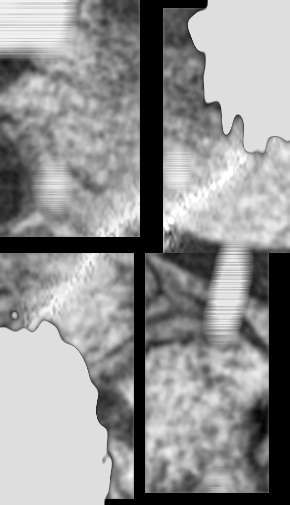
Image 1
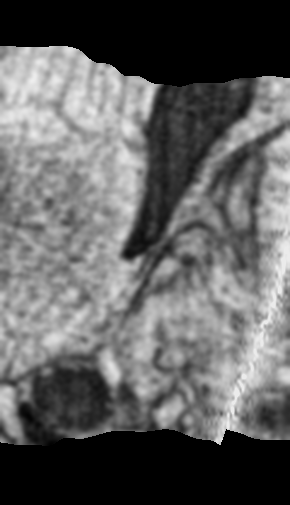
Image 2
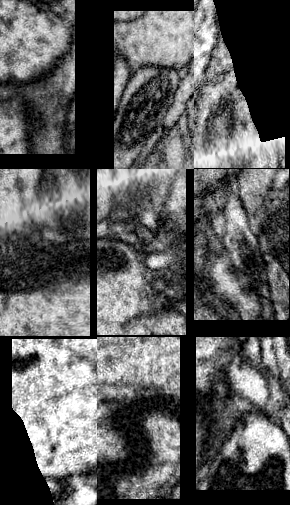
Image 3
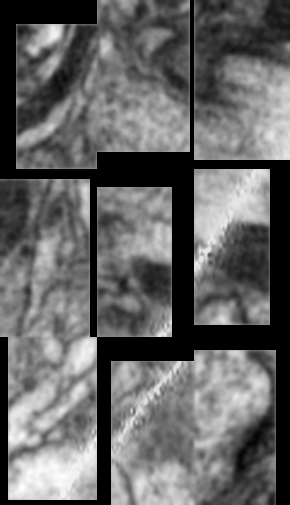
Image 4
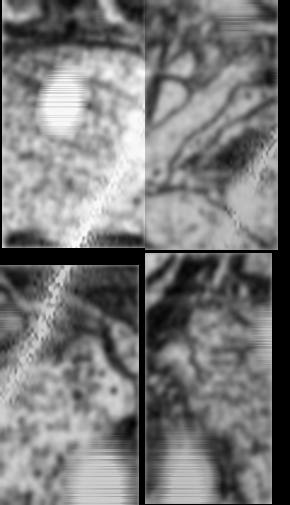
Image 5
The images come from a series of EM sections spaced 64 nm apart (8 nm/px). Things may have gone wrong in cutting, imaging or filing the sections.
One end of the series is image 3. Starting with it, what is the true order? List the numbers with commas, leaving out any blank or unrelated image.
3, 4, 5, 1, 2

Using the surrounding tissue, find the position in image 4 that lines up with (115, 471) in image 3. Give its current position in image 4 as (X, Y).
(249, 53)

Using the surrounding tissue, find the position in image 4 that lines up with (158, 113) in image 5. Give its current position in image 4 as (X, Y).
(30, 372)

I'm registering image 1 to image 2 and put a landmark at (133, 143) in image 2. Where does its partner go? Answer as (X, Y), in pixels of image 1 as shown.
(284, 237)

